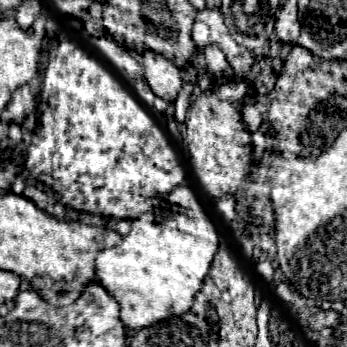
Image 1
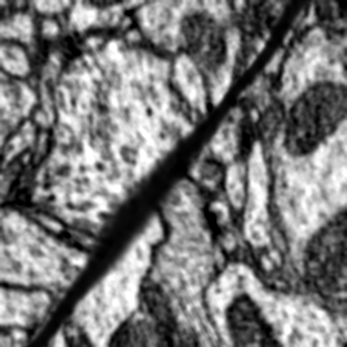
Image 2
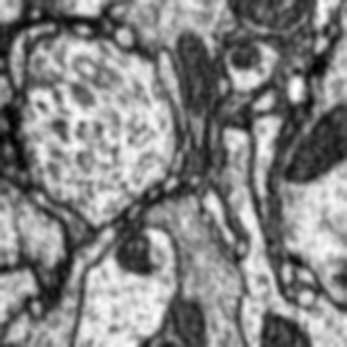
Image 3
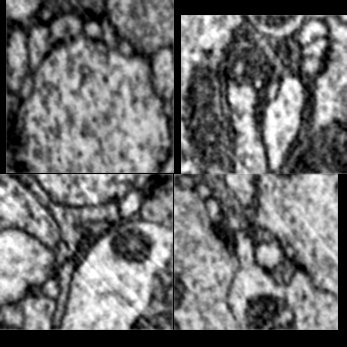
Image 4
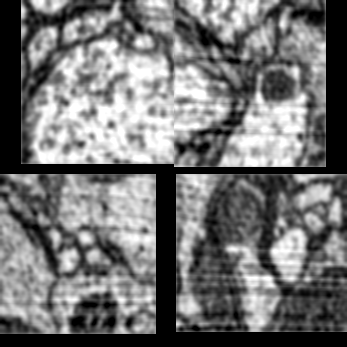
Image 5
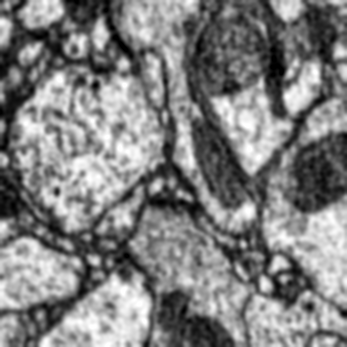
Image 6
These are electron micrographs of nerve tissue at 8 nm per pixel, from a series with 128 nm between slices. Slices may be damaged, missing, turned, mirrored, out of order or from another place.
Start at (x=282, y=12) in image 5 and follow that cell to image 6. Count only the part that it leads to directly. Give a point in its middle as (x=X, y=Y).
(x=156, y=186)

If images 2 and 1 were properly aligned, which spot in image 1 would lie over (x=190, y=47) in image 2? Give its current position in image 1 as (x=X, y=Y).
(x=156, y=52)

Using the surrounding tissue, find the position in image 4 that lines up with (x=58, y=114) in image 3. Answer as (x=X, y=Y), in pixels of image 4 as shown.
(x=56, y=118)

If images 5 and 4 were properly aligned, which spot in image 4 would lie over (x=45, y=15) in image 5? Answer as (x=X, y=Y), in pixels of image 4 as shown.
(x=23, y=18)

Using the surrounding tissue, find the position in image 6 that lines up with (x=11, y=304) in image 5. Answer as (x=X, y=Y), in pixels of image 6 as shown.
(x=200, y=312)

